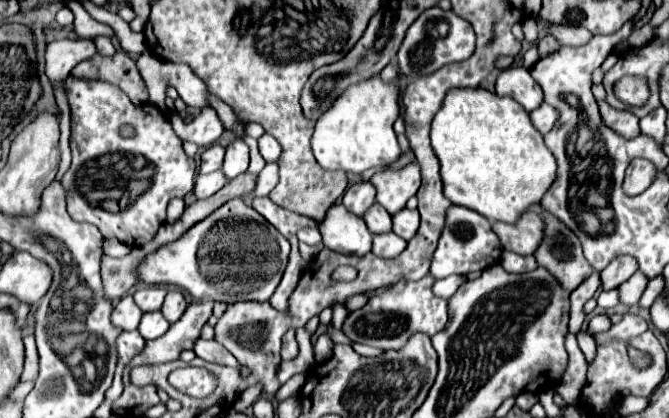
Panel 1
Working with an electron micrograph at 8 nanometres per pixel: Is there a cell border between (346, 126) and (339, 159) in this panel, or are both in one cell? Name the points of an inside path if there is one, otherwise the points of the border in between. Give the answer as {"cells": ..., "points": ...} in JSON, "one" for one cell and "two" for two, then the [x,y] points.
{"cells":"one","points":[[344,143]]}

